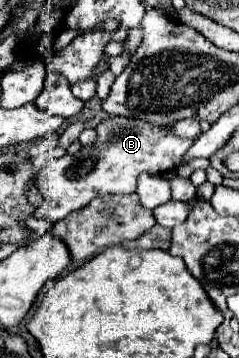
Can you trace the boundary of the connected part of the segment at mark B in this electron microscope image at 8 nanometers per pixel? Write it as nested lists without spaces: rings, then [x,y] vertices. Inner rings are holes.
[[[109,117],[97,125],[97,143],[93,147],[81,149],[75,157],[63,155],[49,167],[41,169],[37,185],[43,195],[43,203],[33,211],[33,217],[57,223],[99,195],[133,193],[141,173],[163,175],[175,171],[183,163],[183,155],[191,145],[191,139],[179,139],[167,127],[141,119]]]

